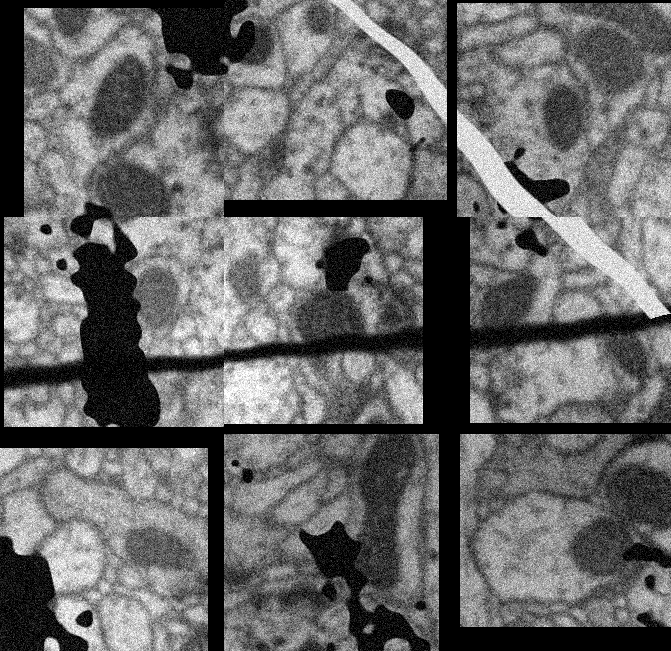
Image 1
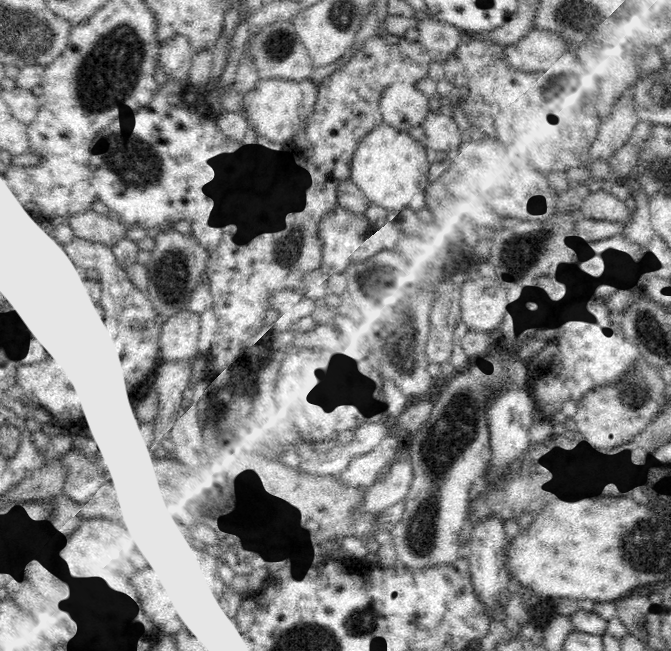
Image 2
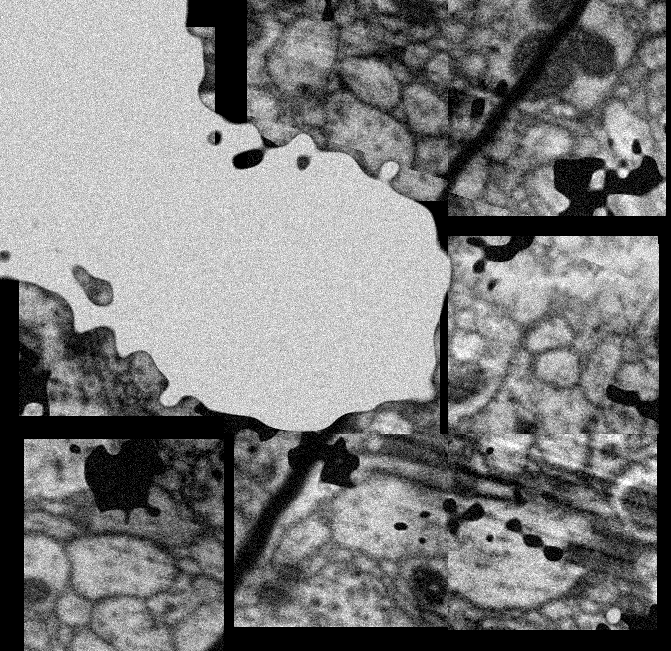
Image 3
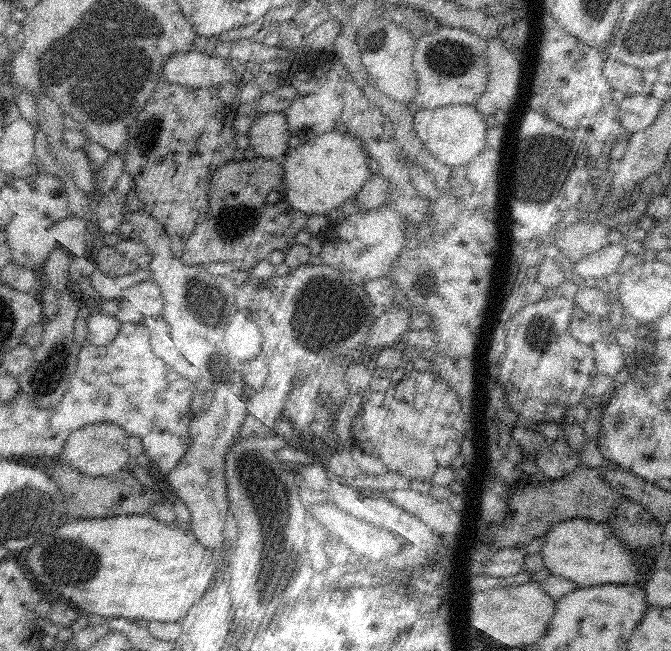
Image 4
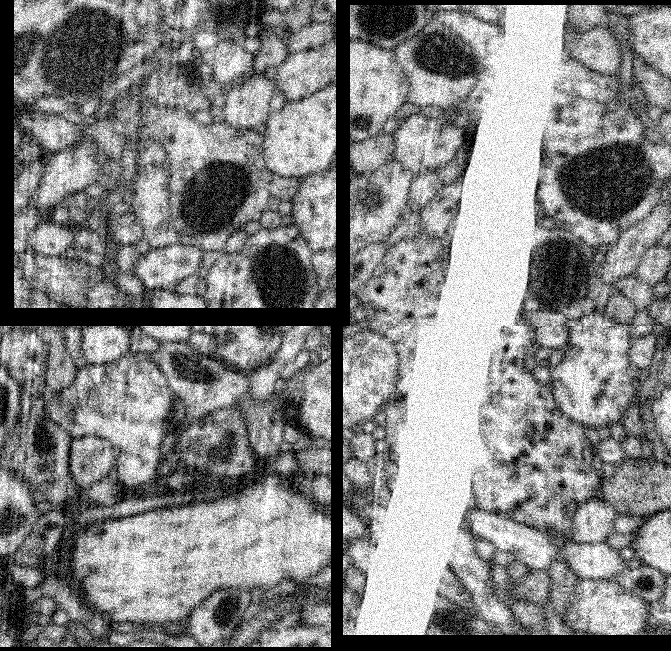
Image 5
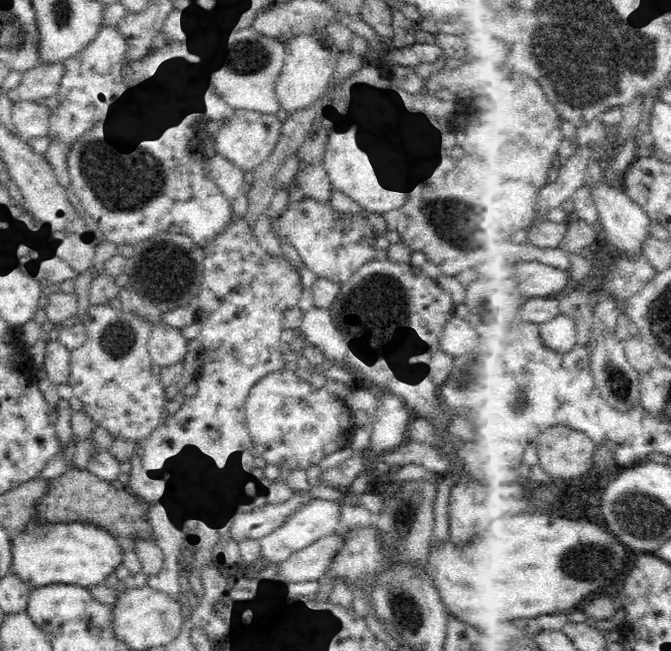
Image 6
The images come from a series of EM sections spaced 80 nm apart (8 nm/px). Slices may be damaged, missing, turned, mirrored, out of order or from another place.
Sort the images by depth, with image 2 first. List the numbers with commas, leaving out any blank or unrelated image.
2, 1, 4, 6, 3, 5

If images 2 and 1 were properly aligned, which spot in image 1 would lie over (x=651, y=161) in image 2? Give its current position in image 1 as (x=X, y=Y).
(x=634, y=201)

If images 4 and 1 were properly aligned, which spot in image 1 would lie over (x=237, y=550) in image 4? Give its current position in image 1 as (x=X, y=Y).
(x=418, y=547)

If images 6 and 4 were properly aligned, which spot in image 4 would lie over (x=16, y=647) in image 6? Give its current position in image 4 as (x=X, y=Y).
(x=662, y=646)

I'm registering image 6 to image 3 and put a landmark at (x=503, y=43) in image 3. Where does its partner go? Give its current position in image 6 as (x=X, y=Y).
(x=519, y=31)

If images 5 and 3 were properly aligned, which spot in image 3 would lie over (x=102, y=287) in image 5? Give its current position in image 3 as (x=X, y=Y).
(x=565, y=325)

